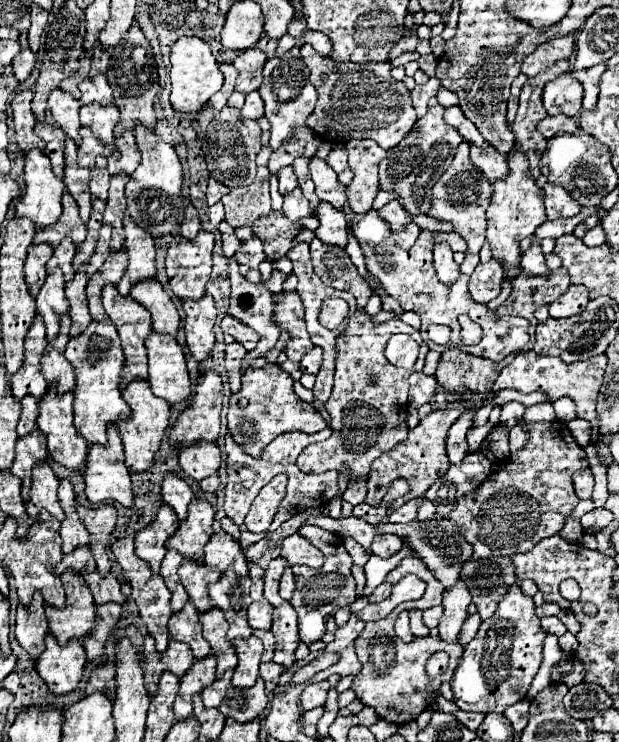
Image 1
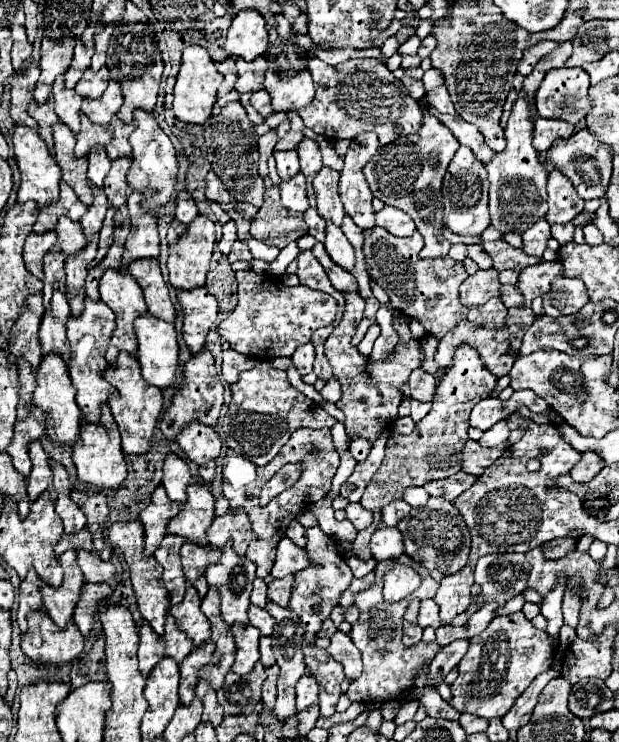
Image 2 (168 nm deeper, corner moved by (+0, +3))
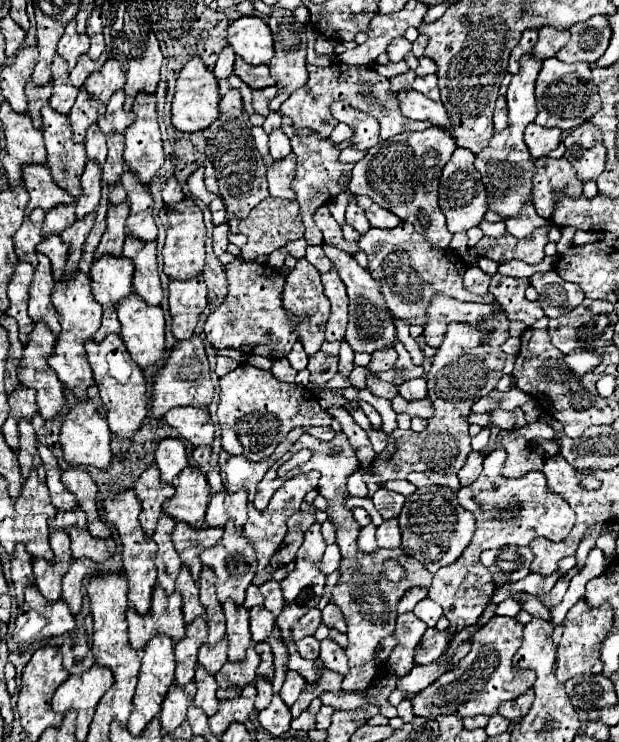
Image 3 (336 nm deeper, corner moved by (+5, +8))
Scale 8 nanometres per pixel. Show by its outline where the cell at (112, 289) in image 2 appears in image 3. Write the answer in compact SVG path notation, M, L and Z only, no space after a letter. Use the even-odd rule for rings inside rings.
M105 256L97 262L93 262L91 272L91 290L95 300L103 306L103 322L101 328L95 334L95 342L103 342L107 334L119 334L121 324L117 318L117 304L119 300L127 298L133 288L133 262L125 260L123 256Z

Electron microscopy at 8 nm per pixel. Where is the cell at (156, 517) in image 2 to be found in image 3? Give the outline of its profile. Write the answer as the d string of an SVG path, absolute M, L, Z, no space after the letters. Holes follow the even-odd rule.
M151 466L147 468L139 480L135 482L135 494L137 500L141 504L141 514L139 514L139 522L145 530L145 536L151 538L157 526L157 520L161 516L161 504L171 498L175 492L175 488L171 484L163 484L159 478L159 468Z

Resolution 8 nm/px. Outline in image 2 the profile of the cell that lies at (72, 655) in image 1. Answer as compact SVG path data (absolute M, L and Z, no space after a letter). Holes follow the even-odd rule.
M44 609L30 613L28 631L22 633L20 649L36 665L66 665L78 659L84 649L84 637L70 621L66 629L58 629Z

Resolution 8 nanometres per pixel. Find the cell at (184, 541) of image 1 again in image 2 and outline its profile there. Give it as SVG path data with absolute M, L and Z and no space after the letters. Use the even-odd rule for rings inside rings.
M200 483L188 485L186 495L186 503L180 513L170 519L168 531L198 545L206 545L206 529L214 519L214 497L210 489Z

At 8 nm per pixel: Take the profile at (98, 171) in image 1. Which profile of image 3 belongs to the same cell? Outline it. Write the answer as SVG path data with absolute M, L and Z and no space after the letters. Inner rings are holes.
M89 126L87 130L87 138L85 138L85 148L87 148L87 158L95 160L99 166L105 164L107 158L107 144L105 144L105 136L101 134L99 126Z

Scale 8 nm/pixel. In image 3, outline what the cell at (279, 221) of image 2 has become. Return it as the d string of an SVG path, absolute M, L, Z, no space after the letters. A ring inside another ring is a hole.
M267 196L265 200L261 200L247 218L241 220L239 224L241 234L247 236L247 246L243 250L243 258L245 260L253 260L259 254L271 254L273 250L281 248L285 242L289 240L297 240L303 236L303 224L299 220L299 206L297 202L289 202L285 198L273 198Z

